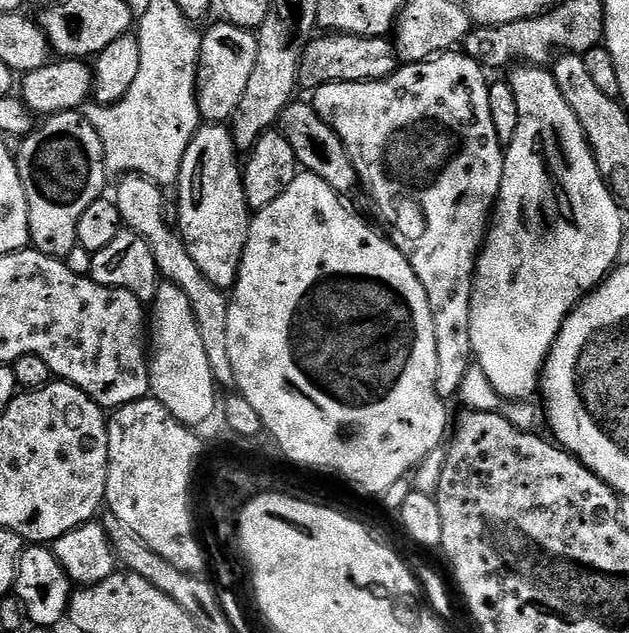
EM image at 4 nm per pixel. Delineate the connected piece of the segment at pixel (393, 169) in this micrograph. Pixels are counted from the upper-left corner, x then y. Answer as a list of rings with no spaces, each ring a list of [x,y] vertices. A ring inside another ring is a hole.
[[[446,49],[428,59],[407,61],[402,65],[382,78],[320,82],[313,106],[347,146],[363,190],[375,202],[377,215],[391,230],[391,242],[409,261],[413,273],[417,273],[417,281],[425,285],[425,297],[429,297],[429,309],[433,313],[433,337],[437,337],[435,388],[447,401],[450,395],[458,394],[472,358],[469,341],[471,284],[493,207],[491,198],[503,176],[505,147],[493,125],[493,113],[489,113],[489,78],[482,63],[462,50]]]

